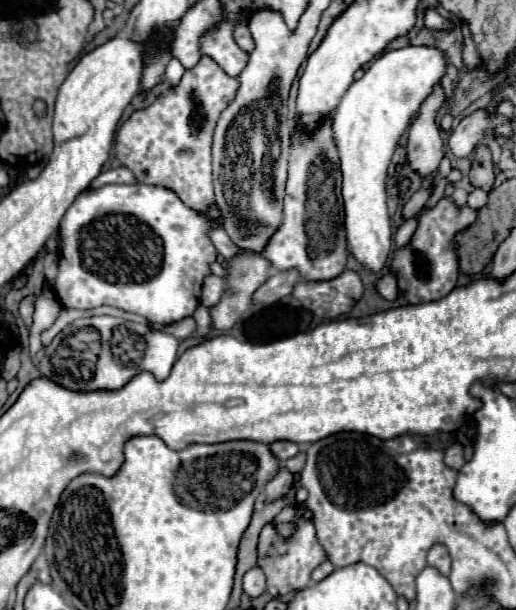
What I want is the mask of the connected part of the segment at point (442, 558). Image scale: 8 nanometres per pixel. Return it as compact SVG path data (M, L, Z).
M435 544L429 554L427 554L427 564L437 568L443 576L449 576L449 570L451 570L451 558L449 558L449 552L445 550L445 546L441 544Z

